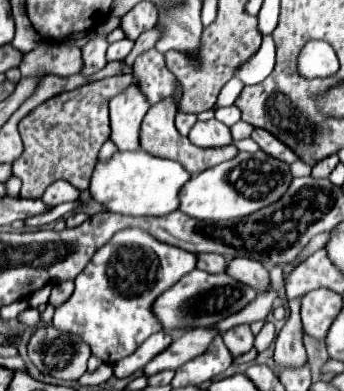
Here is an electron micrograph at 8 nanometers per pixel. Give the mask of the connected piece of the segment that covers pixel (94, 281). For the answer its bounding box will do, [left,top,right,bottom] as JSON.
[53,229,195,363]

